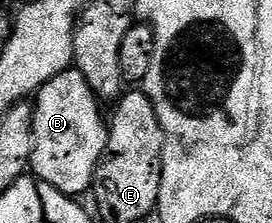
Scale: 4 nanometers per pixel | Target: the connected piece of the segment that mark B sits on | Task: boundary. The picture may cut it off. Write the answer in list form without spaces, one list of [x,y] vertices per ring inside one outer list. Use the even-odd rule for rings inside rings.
[[[70,69],[40,87],[32,104],[33,156],[29,162],[32,174],[59,189],[59,193],[81,197],[92,188],[97,166],[109,143],[107,119],[101,116],[102,100],[87,85],[83,73]]]

